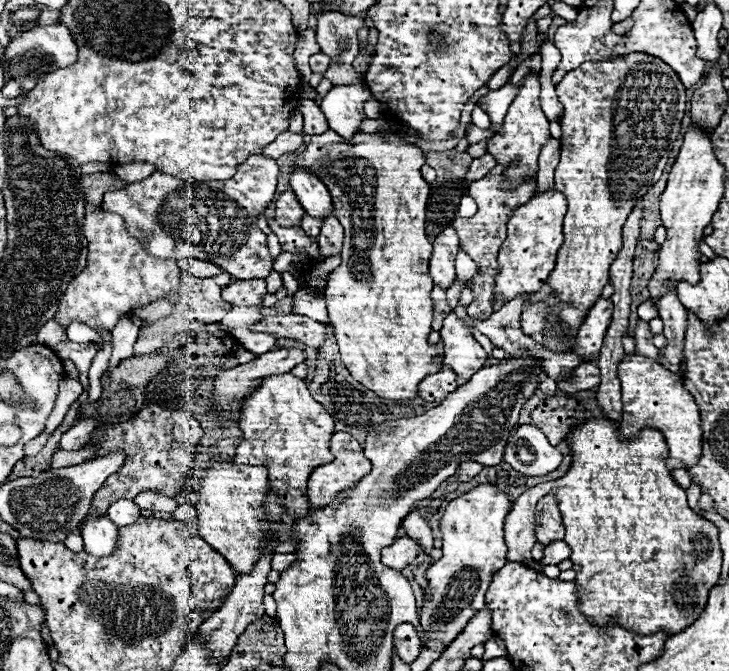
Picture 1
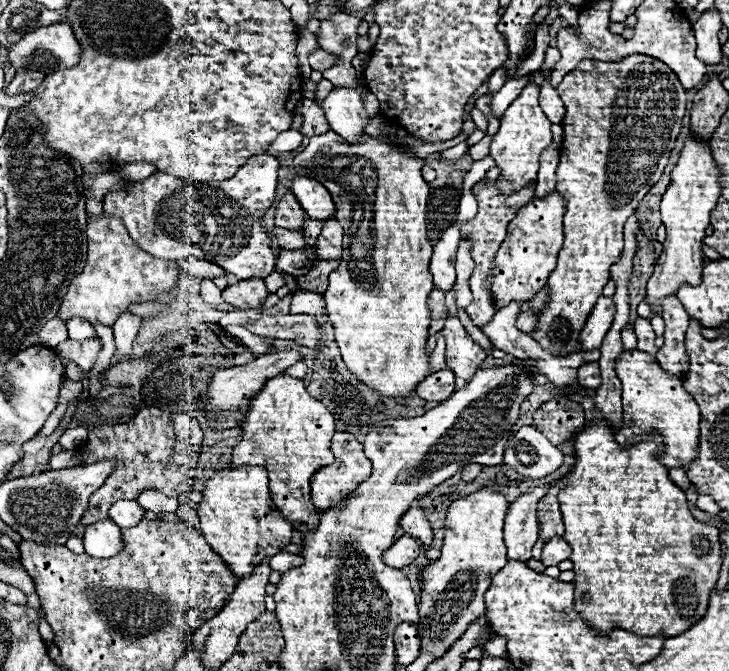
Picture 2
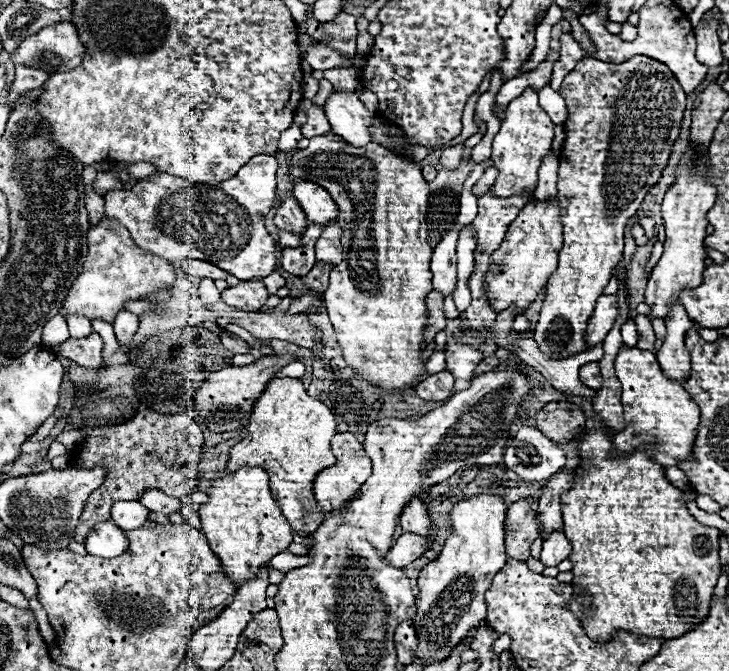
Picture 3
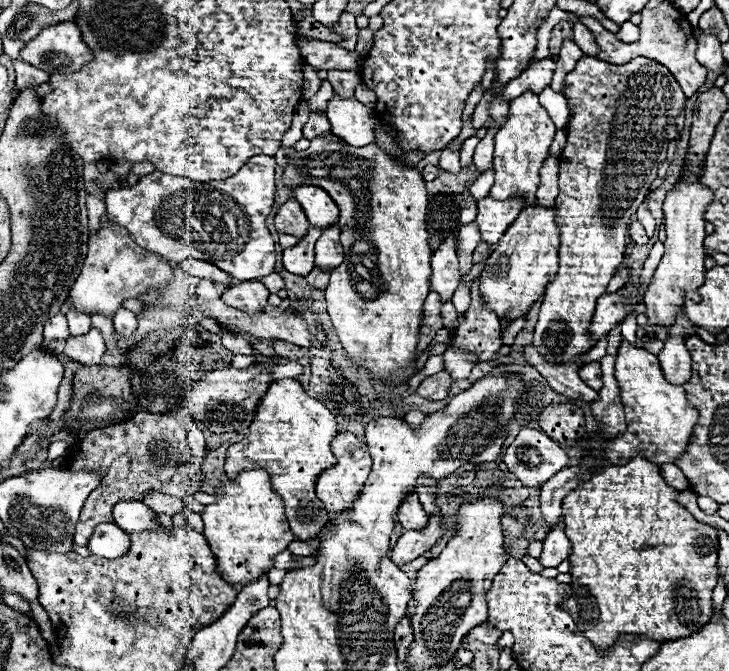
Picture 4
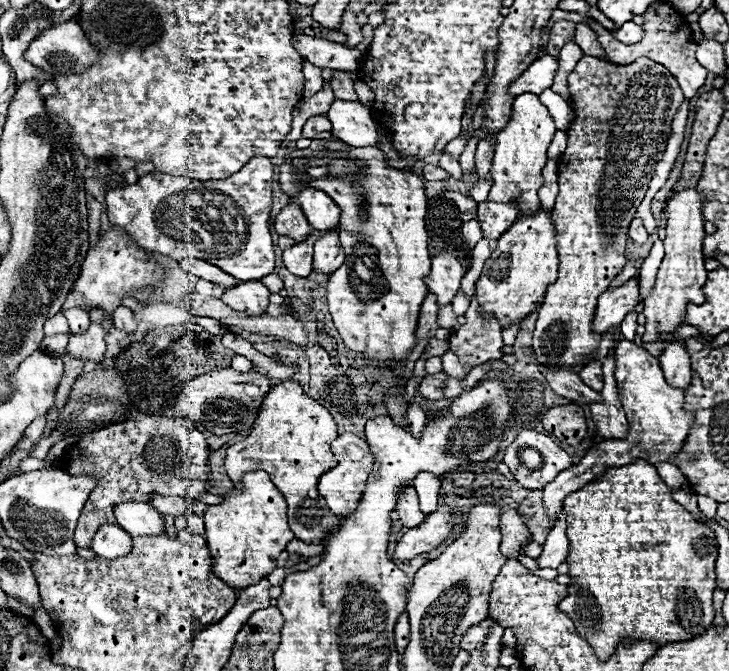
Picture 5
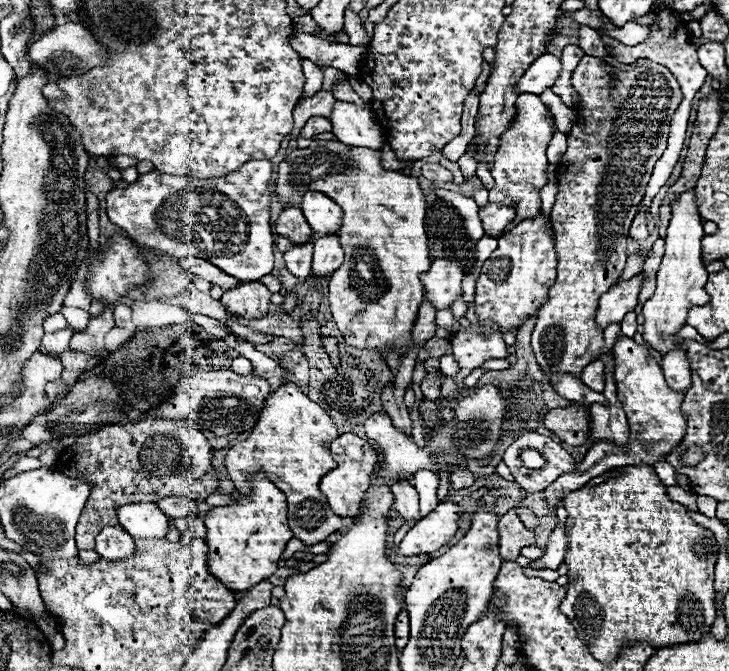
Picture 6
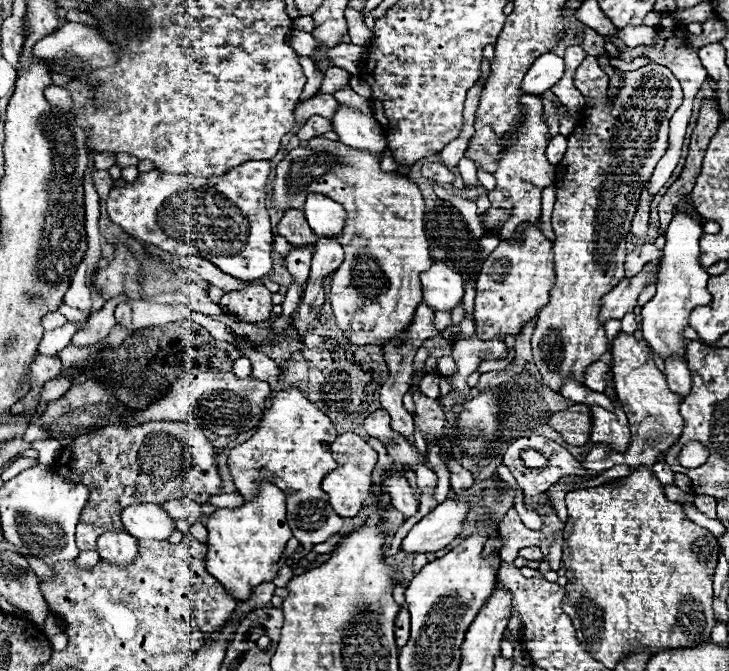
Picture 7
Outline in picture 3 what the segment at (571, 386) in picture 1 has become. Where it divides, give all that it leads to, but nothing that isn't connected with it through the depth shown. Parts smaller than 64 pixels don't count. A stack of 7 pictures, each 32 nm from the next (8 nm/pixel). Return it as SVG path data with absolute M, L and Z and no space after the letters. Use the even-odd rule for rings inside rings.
M598 362L584 364L584 366L580 368L580 380L582 380L588 388L598 390L598 388L602 386L602 378L600 378L600 366L598 366Z

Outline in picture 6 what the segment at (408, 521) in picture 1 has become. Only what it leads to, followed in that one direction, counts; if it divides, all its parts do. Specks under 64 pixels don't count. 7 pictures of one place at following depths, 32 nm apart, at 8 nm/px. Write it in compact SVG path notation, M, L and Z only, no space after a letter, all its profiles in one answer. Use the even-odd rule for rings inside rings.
M398 480L392 484L392 494L394 494L394 510L402 514L402 518L408 520L420 520L420 510L418 510L418 494L414 486L408 484L408 480Z

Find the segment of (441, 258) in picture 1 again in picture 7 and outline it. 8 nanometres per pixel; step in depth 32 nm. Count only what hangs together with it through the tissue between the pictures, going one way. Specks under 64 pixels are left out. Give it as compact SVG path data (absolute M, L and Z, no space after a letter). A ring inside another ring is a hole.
M444 262L422 272L422 302L436 312L452 312L464 296L462 276Z

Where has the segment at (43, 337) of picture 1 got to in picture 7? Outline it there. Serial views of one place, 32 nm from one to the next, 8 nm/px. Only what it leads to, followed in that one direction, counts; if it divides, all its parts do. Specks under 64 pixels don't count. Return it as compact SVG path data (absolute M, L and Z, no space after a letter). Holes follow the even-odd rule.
M48 312L44 318L42 318L42 326L44 330L54 330L54 328L60 328L66 324L66 318L60 314L60 312Z

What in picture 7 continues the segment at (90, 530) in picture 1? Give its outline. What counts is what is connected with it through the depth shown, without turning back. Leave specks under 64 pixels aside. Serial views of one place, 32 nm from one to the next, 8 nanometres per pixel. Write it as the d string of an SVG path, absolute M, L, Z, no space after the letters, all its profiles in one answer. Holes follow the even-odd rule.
M104 532L98 538L98 554L112 566L126 566L138 558L138 540L128 532Z

